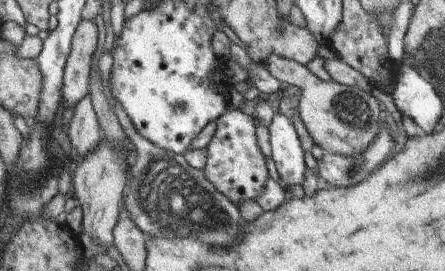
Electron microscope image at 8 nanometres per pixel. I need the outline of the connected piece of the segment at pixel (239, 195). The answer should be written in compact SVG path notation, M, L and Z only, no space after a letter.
M239 108L227 109L216 121L216 130L204 151L207 155L206 166L203 169L204 176L234 206L246 200L255 201L264 192L269 177L268 166L266 166L266 156L258 146L256 126L251 115L242 112Z

